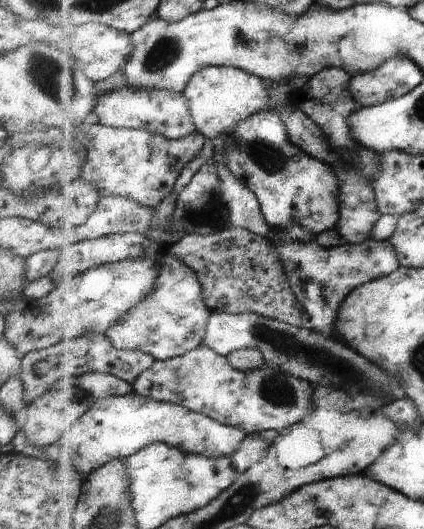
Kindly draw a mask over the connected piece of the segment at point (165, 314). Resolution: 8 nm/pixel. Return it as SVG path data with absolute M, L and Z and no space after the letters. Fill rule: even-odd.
M167 250L161 258L158 286L149 298L106 333L118 349L143 351L157 360L166 361L201 348L207 340L207 326L211 322L211 308L207 304L199 274L183 260Z

